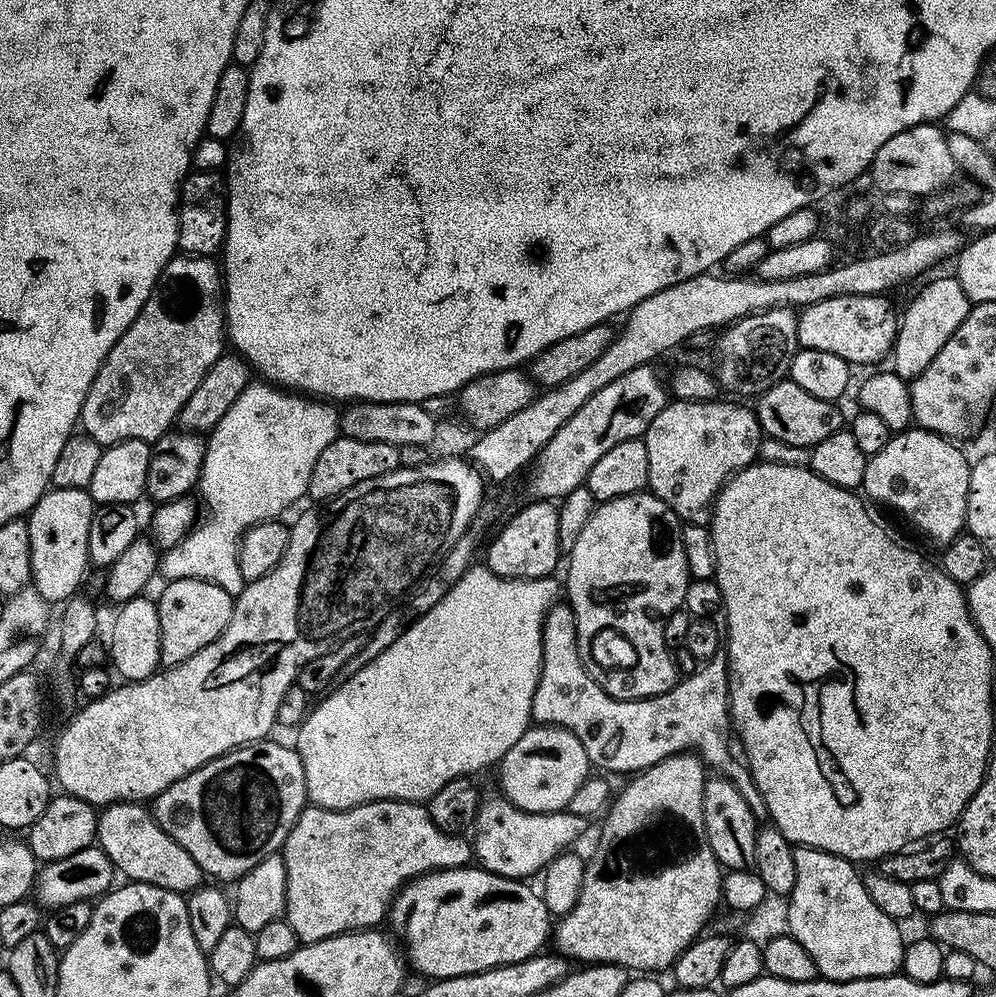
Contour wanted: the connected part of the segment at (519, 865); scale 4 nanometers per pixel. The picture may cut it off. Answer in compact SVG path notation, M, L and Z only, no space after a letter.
M503 795L485 799L476 811L474 856L479 867L511 880L527 881L528 876L543 873L560 853L569 851L584 832L585 817L563 812L527 812L514 806Z

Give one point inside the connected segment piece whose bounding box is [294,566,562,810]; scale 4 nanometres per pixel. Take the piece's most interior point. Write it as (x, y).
(452, 693)

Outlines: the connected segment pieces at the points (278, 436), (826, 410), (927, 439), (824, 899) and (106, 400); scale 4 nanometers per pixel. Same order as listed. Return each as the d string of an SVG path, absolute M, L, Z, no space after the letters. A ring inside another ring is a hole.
M271 382L259 383L249 383L248 388L234 398L234 406L222 414L207 437L198 485L206 515L179 544L159 557L158 572L161 577L165 576L165 581L184 577L186 570L191 569L188 567L192 564L192 551L210 554L217 551L214 528L210 534L199 531L214 518L214 508L209 506L228 512L234 504L234 490L298 490L307 497L310 470L314 470L318 454L336 440L338 412L332 409L335 407L331 403L285 390Z
M781 378L775 384L755 397L754 411L760 431L765 437L777 439L788 446L808 447L812 449L822 438L841 431L846 424L846 416L840 413L841 405L831 400L814 398L807 390L802 390L798 382L791 378Z
M919 426L911 427L905 432L897 431L890 438L890 442L886 442L886 447L878 450L878 454L869 456L862 492L869 501L877 500L880 504L889 504L890 507L897 508L922 535L929 536L937 546L943 546L952 541L955 536L961 535L968 523L972 464L964 457L962 449L952 445L955 443L949 437L940 436Z
M803 846L793 847L794 862L796 863L796 881L794 882L794 890L791 896L787 897L789 910L788 932L797 940L802 942L802 946L806 946L806 950L810 954L810 958L814 958L816 963L816 971L825 980L868 980L872 976L895 976L901 971L904 963L904 945L906 936L900 933L901 925L897 921L892 920L886 914L882 914L882 910L878 910L878 906L874 906L874 898L870 898L870 894L866 890L861 873L856 873L857 865L851 860L835 856L829 852L823 852L817 848L806 848Z
M153 288L152 297L149 298L147 304L142 306L142 310L136 315L132 325L118 338L116 348L120 350L124 348L124 360L120 360L116 364L117 357L110 355L102 362L102 366L86 394L86 402L80 411L79 427L82 429L83 435L94 438L101 446L117 444L123 440L155 442L175 425L176 415L180 413L182 406L186 406L186 398L190 398L190 394L194 394L194 390L198 387L198 382L202 382L202 378L206 378L206 370L210 370L210 366L214 366L214 362L218 362L218 358L225 355L226 313L222 303L222 296L160 296L157 288ZM200 328L204 328L204 340L200 340Z

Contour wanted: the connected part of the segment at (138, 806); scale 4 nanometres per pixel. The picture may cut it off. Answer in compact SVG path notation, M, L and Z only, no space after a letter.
M121 802L107 805L96 822L98 846L108 856L113 869L137 884L153 884L162 890L187 894L205 883L206 877L198 862L162 826L143 803Z

